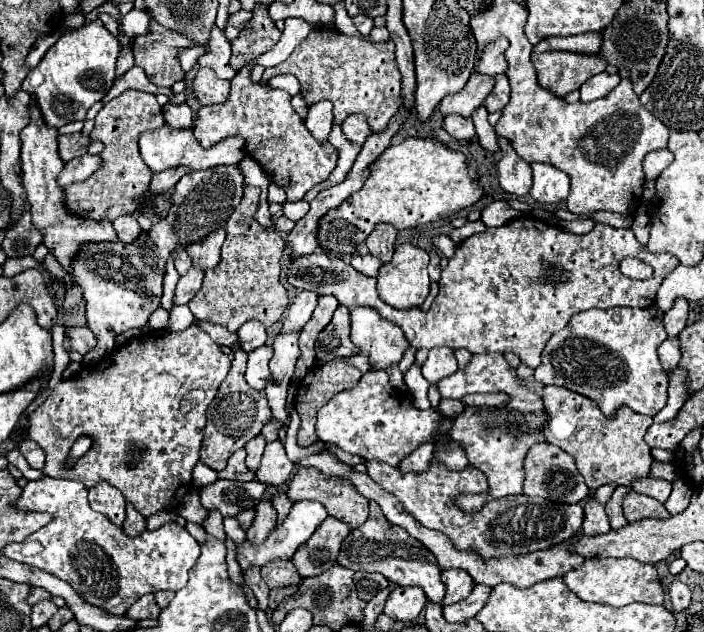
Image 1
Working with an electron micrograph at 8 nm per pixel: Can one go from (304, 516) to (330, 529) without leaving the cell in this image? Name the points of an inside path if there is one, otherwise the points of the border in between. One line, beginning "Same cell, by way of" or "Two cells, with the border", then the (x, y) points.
Two cells, with the border (291, 561), (293, 554), (299, 549), (299, 546), (307, 542), (313, 535), (313, 532), (323, 523), (323, 520), (329, 516)

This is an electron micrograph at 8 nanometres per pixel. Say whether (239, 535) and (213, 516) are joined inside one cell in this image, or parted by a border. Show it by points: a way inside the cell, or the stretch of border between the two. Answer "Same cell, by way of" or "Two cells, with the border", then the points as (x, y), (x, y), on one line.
Two cells, with the border (224, 518), (223, 524), (224, 531), (226, 532), (226, 537)

